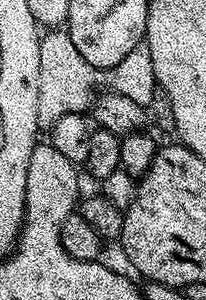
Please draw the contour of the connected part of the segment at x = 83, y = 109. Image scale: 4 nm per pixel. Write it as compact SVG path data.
M49 30L41 37L39 46L39 106L37 107L37 127L41 130L52 129L63 114L88 113L95 103L97 84L106 80L108 87L114 92L131 98L131 102L139 102L148 106L155 94L157 79L155 66L151 66L151 50L149 45L141 43L119 62L119 66L104 72L93 68L85 61L83 54L75 50L75 42L71 42L68 31Z

